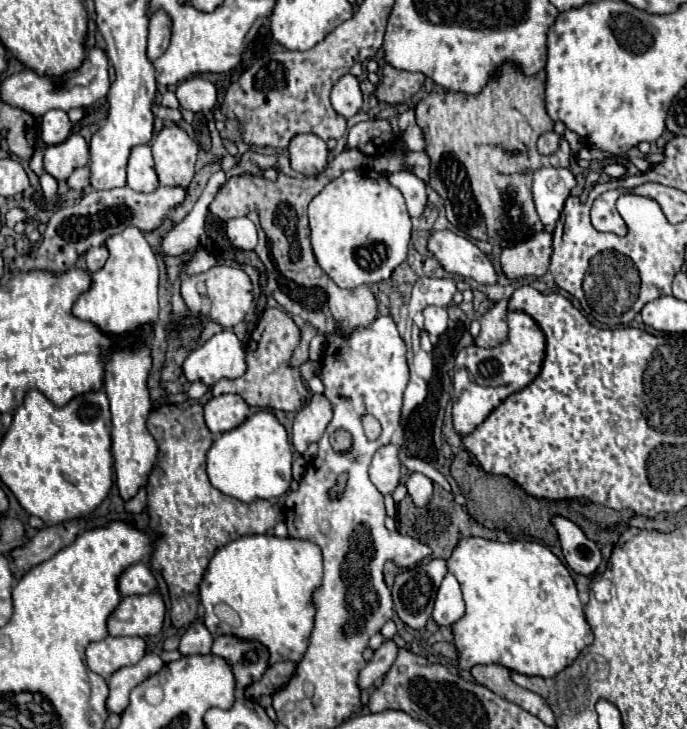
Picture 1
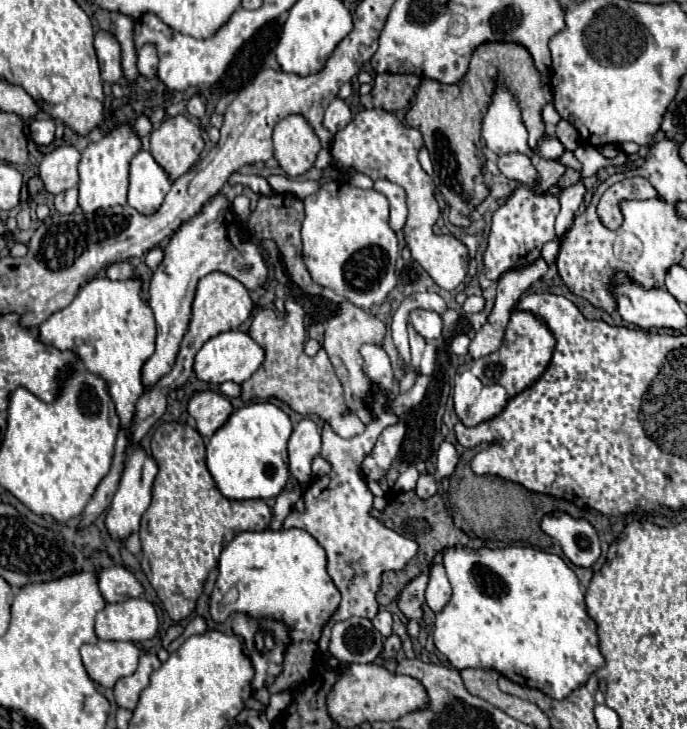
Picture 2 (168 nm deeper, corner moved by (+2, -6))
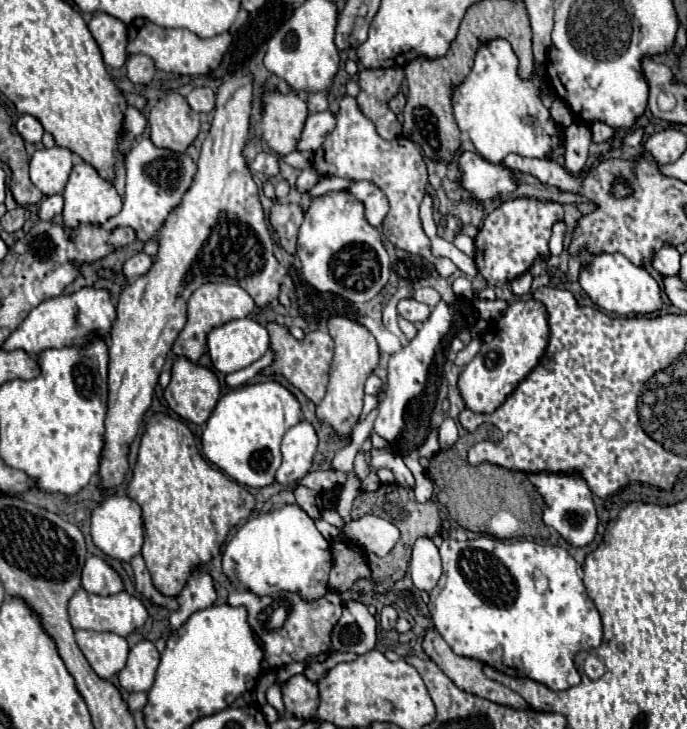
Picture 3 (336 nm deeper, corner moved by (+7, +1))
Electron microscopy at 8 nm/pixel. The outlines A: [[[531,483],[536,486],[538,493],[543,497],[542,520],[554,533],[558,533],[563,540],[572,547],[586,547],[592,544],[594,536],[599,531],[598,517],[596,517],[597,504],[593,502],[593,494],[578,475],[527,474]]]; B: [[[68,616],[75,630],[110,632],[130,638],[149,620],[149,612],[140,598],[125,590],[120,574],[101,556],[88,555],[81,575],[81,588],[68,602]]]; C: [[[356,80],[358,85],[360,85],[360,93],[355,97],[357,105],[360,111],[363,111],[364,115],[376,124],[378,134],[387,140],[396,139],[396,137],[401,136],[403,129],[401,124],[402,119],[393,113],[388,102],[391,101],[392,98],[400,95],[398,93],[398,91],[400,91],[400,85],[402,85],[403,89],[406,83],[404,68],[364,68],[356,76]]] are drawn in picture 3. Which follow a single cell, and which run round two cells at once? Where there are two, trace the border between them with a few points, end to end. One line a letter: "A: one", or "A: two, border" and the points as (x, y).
A: one
B: two, border (81, 588), (88, 592), (102, 595), (114, 594), (124, 590)
C: one

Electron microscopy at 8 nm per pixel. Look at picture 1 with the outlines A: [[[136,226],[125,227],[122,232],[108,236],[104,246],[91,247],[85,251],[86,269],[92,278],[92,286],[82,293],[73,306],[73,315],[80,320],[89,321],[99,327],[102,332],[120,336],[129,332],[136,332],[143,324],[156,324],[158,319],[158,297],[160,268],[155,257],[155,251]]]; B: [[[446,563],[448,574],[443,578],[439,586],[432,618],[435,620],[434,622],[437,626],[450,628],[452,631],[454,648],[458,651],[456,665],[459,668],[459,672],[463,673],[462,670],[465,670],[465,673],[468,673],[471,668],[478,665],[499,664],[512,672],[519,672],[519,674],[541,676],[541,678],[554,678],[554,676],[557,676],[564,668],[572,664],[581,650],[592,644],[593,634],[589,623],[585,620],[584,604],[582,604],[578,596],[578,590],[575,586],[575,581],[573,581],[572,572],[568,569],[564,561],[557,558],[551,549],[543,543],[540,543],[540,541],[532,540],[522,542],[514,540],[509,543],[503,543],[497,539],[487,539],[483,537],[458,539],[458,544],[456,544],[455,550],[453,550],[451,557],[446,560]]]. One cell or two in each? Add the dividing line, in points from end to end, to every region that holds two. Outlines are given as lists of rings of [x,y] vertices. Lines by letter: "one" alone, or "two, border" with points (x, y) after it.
A: two, border (104, 246), (108, 253), (105, 263), (91, 274)
B: two, border (448, 573), (458, 583), (465, 607), (463, 615), (449, 627)

